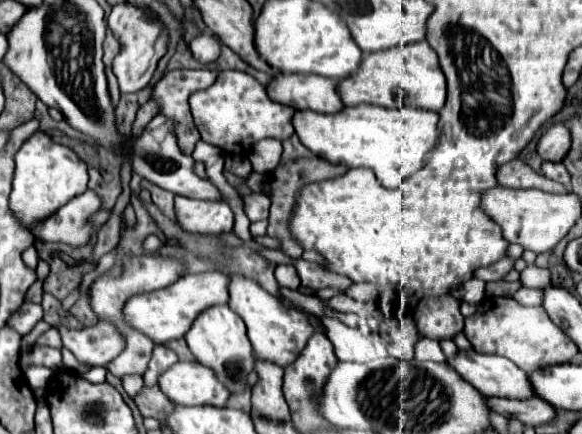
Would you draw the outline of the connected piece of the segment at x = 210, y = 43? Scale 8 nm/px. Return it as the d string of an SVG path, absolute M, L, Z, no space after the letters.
M199 34L191 40L191 52L193 52L193 58L201 64L209 64L209 62L215 62L219 56L221 56L221 44L217 40L217 36L211 36L211 34Z

